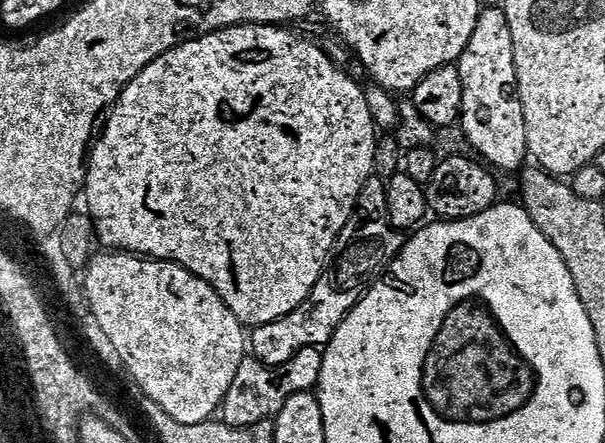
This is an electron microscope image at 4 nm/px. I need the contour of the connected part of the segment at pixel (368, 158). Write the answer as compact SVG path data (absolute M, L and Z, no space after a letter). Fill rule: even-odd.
M279 24L227 26L224 30L214 30L211 34L200 34L192 37L190 40L184 40L178 46L174 46L173 49L166 50L164 54L159 55L158 58L150 62L123 89L121 96L106 115L105 123L107 122L107 127L104 130L102 127L101 133L94 139L89 151L89 161L85 166L85 194L87 190L87 206L85 206L85 210L92 220L94 237L97 239L98 245L111 252L138 254L144 258L158 258L160 262L176 262L177 265L183 266L189 272L196 274L201 280L208 282L217 292L217 296L221 296L221 300L229 308L229 312L233 312L233 316L237 316L237 320L242 322L244 327L247 328L269 324L273 320L281 320L281 316L289 316L289 312L293 312L293 308L300 306L309 296L309 292L313 292L313 284L317 284L317 280L323 275L324 270L327 269L341 228L345 228L349 216L355 211L355 205L361 196L361 188L373 177L374 170L371 169L375 166L375 134L377 135L377 127L375 121L371 119L364 87L362 85L359 87L345 71L338 70L335 67L334 60L317 43L310 42L309 39L302 38L301 35L294 34L291 30L294 29L284 28Z

